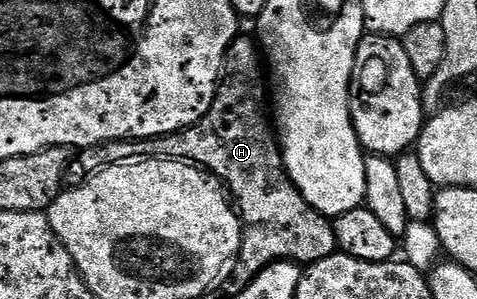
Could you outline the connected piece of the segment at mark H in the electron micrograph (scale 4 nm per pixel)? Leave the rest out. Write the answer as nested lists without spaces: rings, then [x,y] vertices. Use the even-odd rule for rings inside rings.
[[[254,37],[234,38],[226,52],[224,73],[218,92],[214,94],[212,107],[194,125],[186,126],[179,133],[169,133],[167,137],[155,137],[145,141],[107,141],[105,145],[90,145],[80,153],[82,165],[87,169],[85,172],[93,175],[99,169],[107,169],[109,165],[125,165],[135,159],[169,159],[199,166],[213,173],[225,186],[238,216],[242,219],[242,246],[236,261],[247,269],[247,274],[261,273],[275,261],[293,261],[299,267],[309,267],[320,259],[328,259],[338,249],[334,227],[331,218],[307,203],[304,195],[294,186],[290,174],[286,172],[286,161],[282,158],[267,106],[266,109],[262,106],[262,100],[265,97],[267,100],[268,89],[264,84],[264,61],[260,56],[260,45]]]

